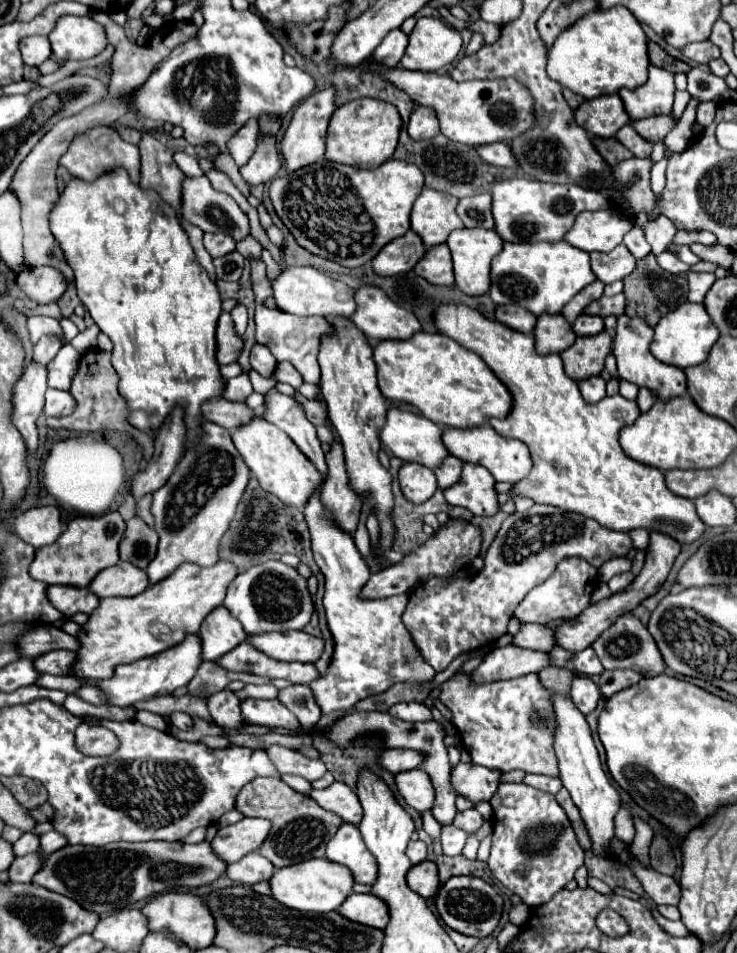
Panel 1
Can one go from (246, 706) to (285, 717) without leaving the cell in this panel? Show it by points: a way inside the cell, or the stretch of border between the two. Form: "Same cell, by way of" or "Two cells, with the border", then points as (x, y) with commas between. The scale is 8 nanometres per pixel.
Same cell, by way of (261, 714)

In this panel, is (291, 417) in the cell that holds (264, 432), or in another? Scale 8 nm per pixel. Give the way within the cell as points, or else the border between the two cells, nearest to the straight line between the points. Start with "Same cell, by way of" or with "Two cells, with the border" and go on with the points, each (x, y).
Two cells, with the border (261, 414), (266, 420), (279, 427), (281, 431), (287, 433), (293, 440), (293, 443), (299, 448), (299, 451), (315, 467)

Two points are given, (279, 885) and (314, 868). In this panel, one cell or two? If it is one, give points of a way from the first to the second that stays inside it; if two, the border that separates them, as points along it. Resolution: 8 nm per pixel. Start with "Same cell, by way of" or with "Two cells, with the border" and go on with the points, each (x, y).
Same cell, by way of (296, 880)

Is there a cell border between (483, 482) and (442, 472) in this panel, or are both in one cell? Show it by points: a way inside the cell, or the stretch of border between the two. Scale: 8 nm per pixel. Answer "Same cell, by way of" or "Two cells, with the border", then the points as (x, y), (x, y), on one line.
Two cells, with the border (446, 490), (460, 482), (463, 462)

